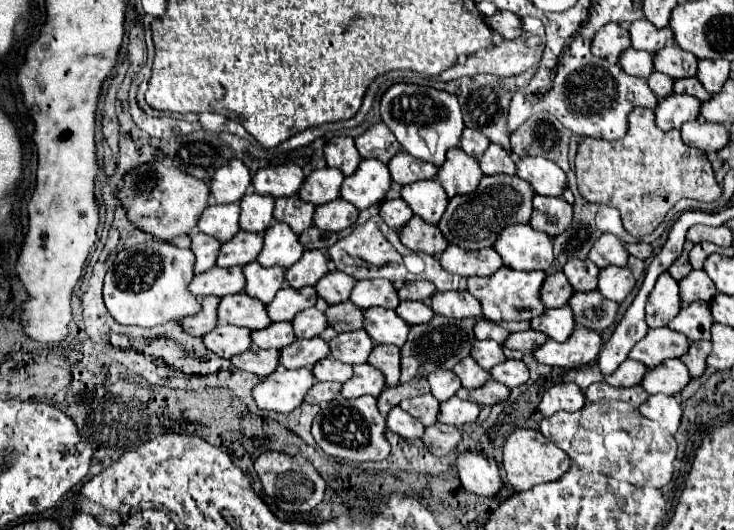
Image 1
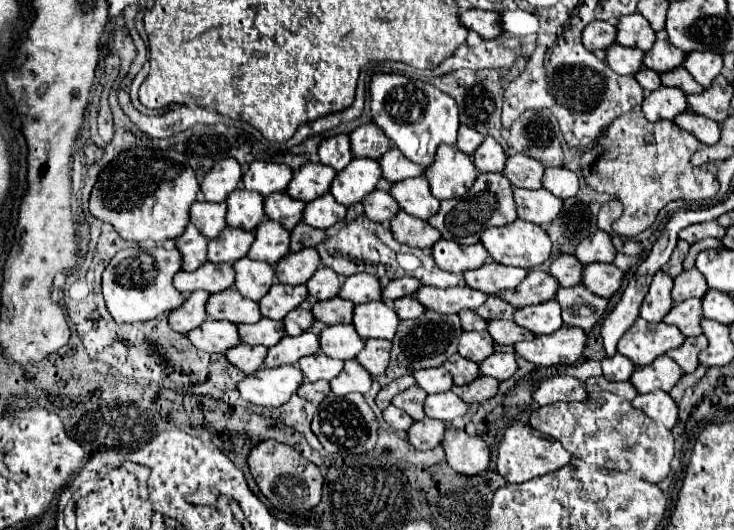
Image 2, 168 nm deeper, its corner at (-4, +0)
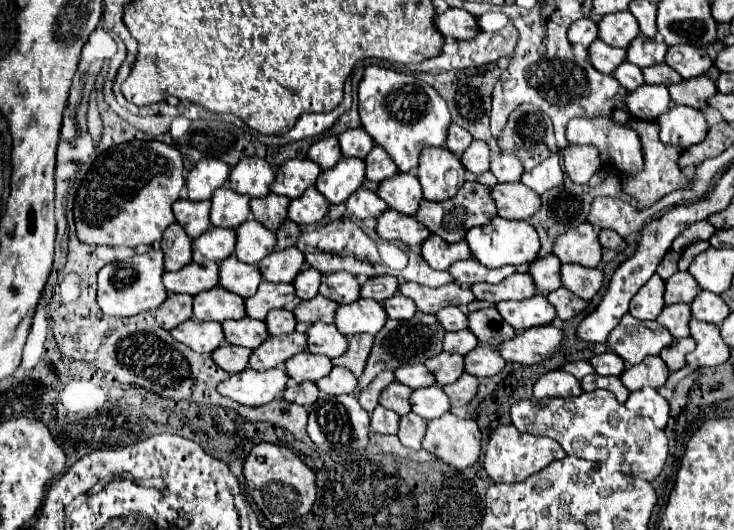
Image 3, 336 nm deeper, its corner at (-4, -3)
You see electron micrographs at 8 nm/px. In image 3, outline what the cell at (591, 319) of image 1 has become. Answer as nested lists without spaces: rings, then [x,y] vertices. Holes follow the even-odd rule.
[[[566,288],[552,290],[548,294],[548,302],[556,308],[560,320],[570,320],[570,318],[574,318],[576,314],[580,314],[582,310],[588,308],[586,300],[580,300],[578,296],[574,296],[572,292],[568,292]]]

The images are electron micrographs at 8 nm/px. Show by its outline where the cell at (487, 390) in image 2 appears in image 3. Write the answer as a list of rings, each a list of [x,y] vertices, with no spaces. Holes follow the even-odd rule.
[[[462,374],[454,384],[444,386],[444,392],[448,394],[452,406],[468,406],[470,400],[478,394],[480,380],[472,374]]]

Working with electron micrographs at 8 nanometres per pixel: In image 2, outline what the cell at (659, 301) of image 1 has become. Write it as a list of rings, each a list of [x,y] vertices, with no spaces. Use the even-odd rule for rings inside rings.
[[[658,271],[652,279],[652,285],[640,305],[640,317],[646,319],[648,323],[660,323],[664,319],[664,315],[668,313],[668,309],[672,307],[672,297],[670,297],[670,289],[672,289],[672,277],[666,275],[664,271]]]

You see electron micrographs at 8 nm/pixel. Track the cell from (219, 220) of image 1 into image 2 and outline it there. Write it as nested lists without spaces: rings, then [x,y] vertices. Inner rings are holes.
[[[194,201],[190,205],[190,223],[196,225],[196,229],[206,239],[216,239],[224,225],[224,203],[208,203],[208,201]]]

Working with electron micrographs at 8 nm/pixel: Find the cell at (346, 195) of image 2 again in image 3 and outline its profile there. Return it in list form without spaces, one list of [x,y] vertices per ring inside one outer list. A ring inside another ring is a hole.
[[[342,158],[332,170],[326,170],[318,176],[316,188],[326,196],[330,204],[344,204],[366,180],[364,160]]]

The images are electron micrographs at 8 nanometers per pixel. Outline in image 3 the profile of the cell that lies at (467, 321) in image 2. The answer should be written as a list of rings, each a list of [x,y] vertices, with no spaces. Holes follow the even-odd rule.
[[[450,306],[450,308],[442,308],[436,318],[440,320],[440,324],[446,328],[446,330],[464,330],[468,328],[468,316],[460,312],[460,308],[456,306]]]

